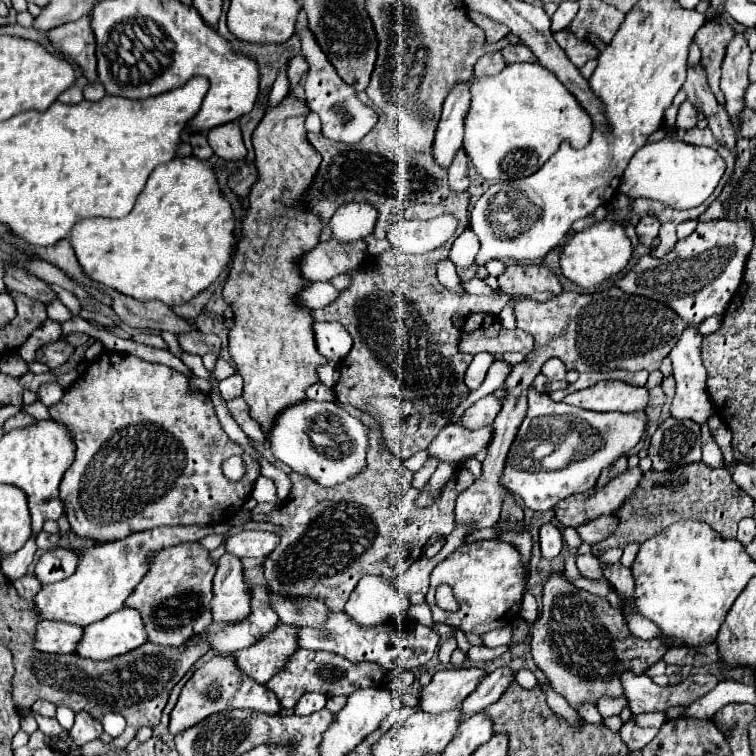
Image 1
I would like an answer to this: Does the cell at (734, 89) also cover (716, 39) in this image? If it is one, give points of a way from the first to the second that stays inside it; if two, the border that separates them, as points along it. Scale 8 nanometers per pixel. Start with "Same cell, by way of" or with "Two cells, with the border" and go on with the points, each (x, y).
Two cells, with the border (724, 104), (724, 93), (721, 91), (720, 88), (721, 65), (725, 56), (727, 45), (729, 44), (729, 41), (733, 38), (733, 35), (736, 33)

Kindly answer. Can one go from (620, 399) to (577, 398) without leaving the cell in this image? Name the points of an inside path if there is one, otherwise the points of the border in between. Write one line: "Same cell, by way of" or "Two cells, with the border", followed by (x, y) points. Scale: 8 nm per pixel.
Same cell, by way of (602, 404), (588, 396)

